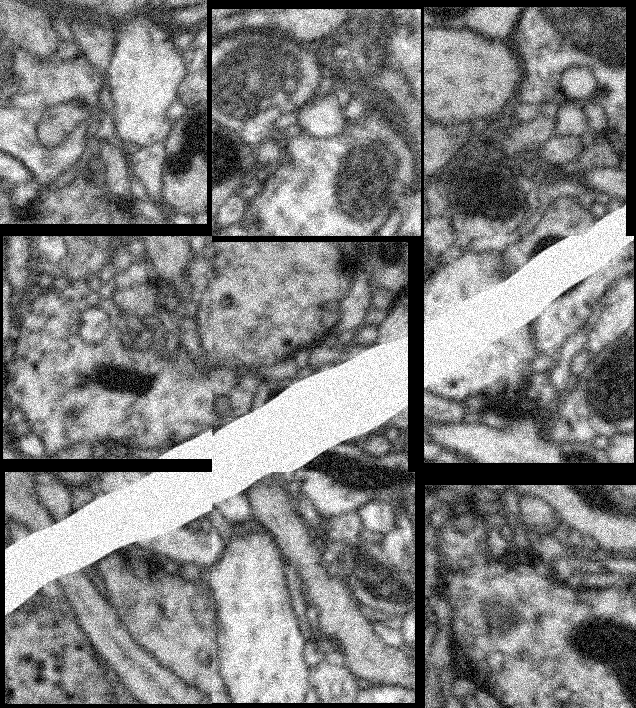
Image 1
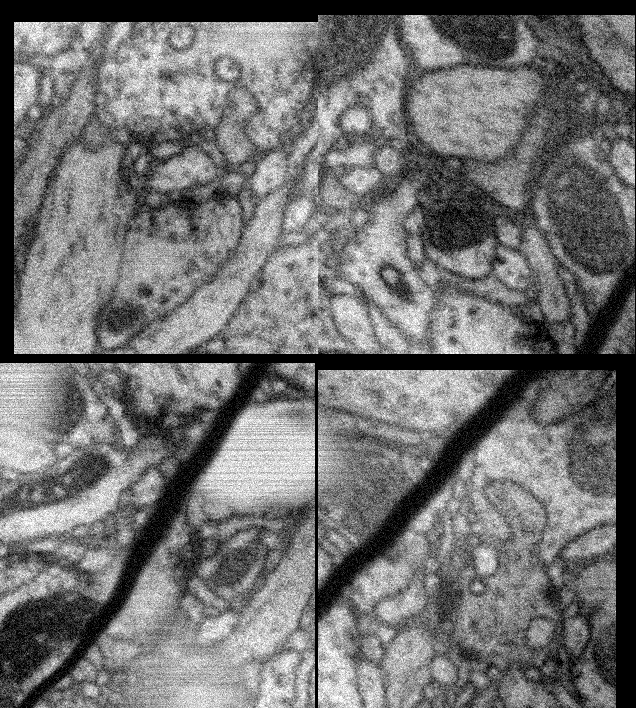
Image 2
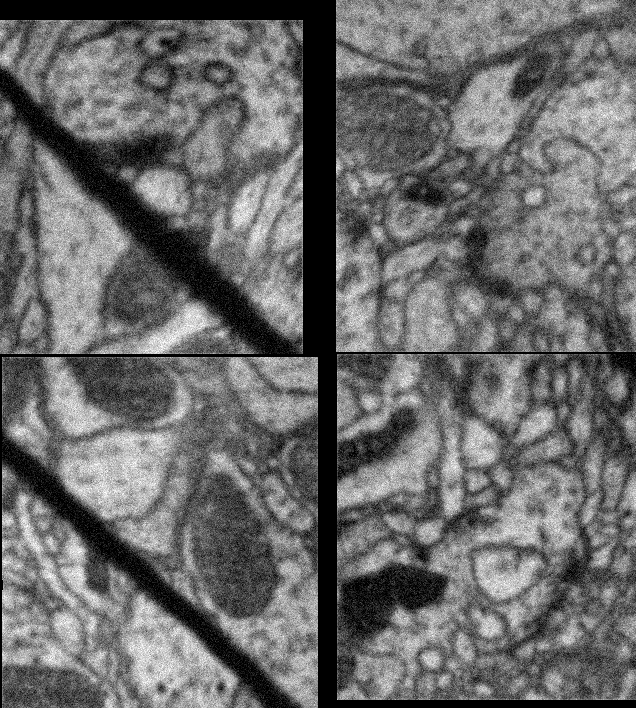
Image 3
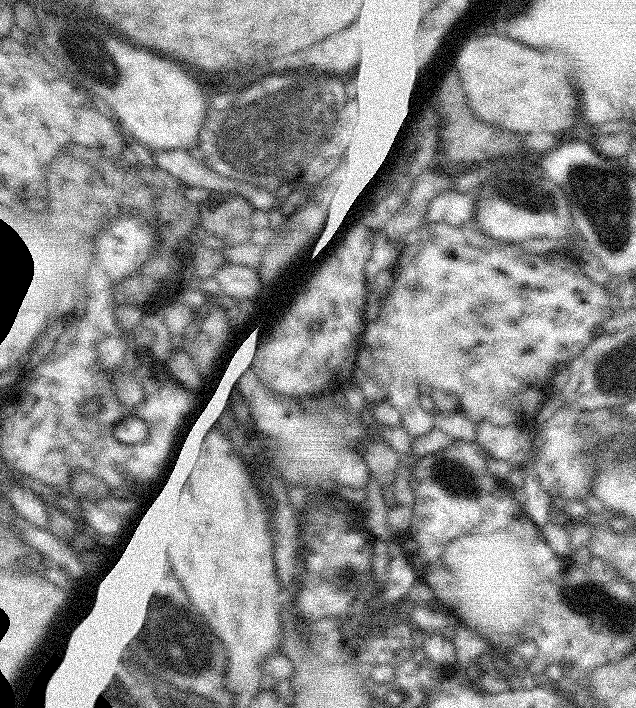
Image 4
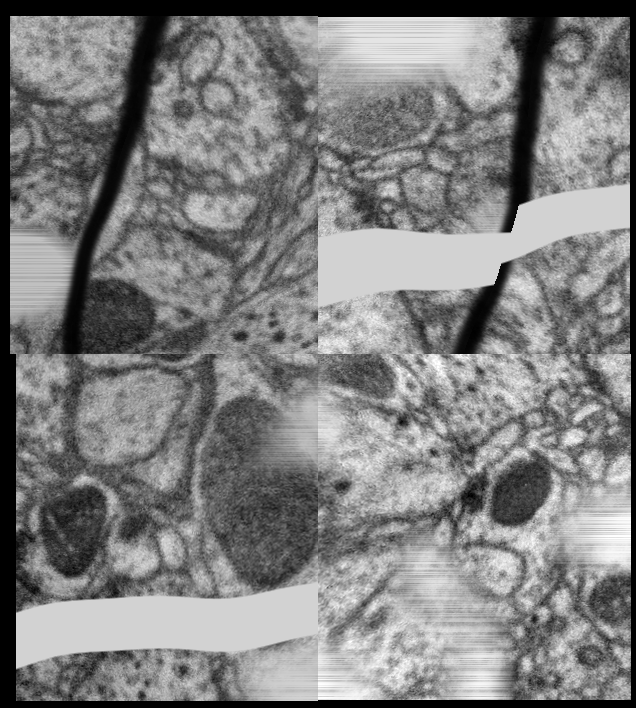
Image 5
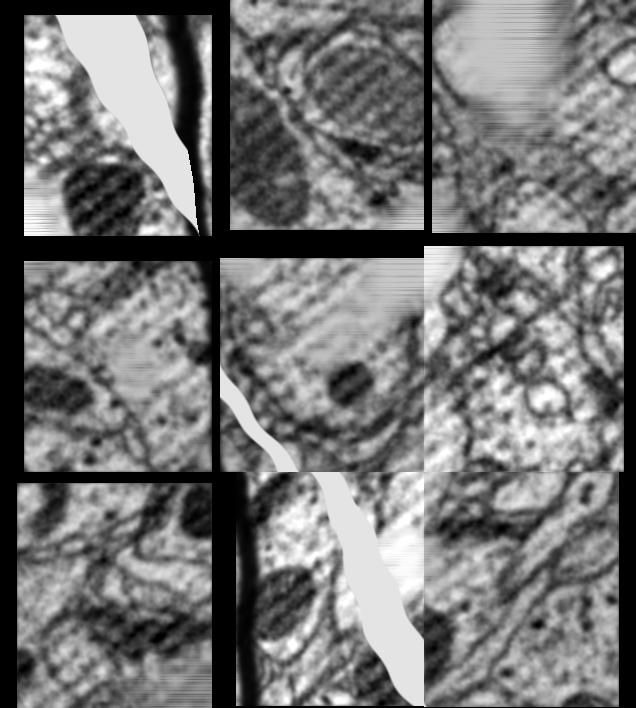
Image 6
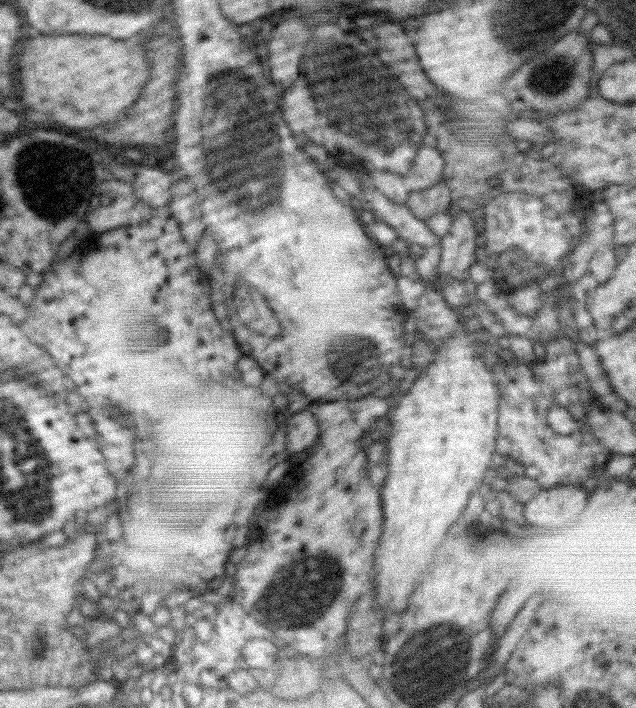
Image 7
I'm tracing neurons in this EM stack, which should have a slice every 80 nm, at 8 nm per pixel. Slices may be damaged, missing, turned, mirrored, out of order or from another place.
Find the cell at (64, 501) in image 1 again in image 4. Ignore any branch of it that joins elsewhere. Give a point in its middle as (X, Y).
(25, 503)

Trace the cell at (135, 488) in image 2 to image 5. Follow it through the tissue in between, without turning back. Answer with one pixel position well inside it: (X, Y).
(474, 464)

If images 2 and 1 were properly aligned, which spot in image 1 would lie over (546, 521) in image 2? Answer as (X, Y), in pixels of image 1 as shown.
(32, 139)

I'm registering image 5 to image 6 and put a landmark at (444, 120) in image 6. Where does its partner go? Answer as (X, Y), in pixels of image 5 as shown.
(446, 116)

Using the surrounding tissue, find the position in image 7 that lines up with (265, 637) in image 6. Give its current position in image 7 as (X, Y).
(278, 624)

